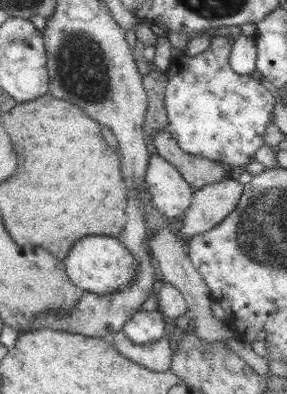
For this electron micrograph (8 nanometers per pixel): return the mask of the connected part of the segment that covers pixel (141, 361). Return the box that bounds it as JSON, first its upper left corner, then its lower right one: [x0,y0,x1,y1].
[108,332,173,372]

